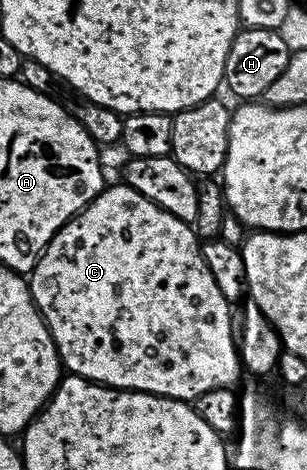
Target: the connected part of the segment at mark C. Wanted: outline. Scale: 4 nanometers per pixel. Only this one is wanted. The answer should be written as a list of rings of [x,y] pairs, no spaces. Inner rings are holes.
[[[130,184],[122,185],[108,185],[84,210],[70,218],[43,249],[29,275],[31,295],[39,313],[51,329],[62,369],[67,374],[76,374],[88,382],[97,382],[100,386],[114,386],[117,390],[144,390],[147,394],[179,398],[183,402],[191,402],[200,394],[214,390],[216,386],[234,387],[234,382],[238,380],[239,374],[241,375],[241,363],[237,338],[233,333],[233,318],[231,322],[233,306],[225,296],[221,296],[221,288],[217,288],[217,280],[213,280],[213,272],[209,272],[205,264],[201,239],[195,233],[192,223],[182,222],[177,216],[165,212],[156,202],[137,192]],[[107,328],[110,330],[109,342],[116,349],[107,349]]]

